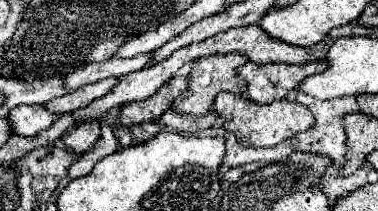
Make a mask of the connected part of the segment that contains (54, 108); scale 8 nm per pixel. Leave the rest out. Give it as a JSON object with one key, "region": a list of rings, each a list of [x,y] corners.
{"region":[[[107,78],[107,80],[95,82],[95,84],[91,84],[91,86],[83,86],[83,88],[79,88],[79,90],[67,92],[67,94],[61,96],[61,98],[49,100],[45,106],[47,106],[47,110],[53,112],[53,114],[67,114],[67,112],[73,112],[73,110],[79,110],[79,108],[89,106],[95,98],[105,96],[115,84],[117,84],[117,78]]]}

